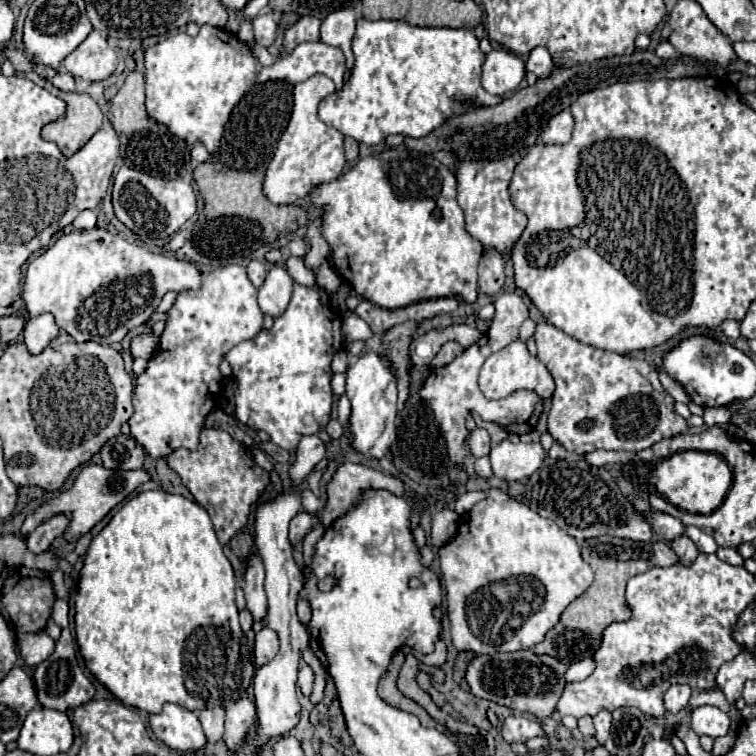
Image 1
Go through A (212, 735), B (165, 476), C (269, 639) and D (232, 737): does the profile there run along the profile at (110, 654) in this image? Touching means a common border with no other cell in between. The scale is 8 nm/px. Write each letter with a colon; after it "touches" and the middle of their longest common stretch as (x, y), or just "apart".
A: touches (211, 707)
B: touches (176, 494)
C: touches (253, 658)
D: touches (236, 700)

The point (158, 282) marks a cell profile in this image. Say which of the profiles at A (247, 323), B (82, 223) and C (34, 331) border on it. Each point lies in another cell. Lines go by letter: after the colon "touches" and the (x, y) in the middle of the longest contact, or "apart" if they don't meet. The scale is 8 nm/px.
A: touches (193, 288)
B: touches (86, 229)
C: touches (51, 314)

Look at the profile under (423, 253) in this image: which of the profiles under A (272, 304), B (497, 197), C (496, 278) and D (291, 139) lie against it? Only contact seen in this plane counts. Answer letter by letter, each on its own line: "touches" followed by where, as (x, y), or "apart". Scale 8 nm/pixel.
A: apart
B: touches (464, 214)
C: touches (477, 274)
D: touches (330, 181)

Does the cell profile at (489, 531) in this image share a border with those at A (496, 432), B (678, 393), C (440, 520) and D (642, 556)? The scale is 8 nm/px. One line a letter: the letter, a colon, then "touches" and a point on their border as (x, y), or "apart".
A: apart
B: apart
C: touches (453, 537)
D: touches (573, 599)

